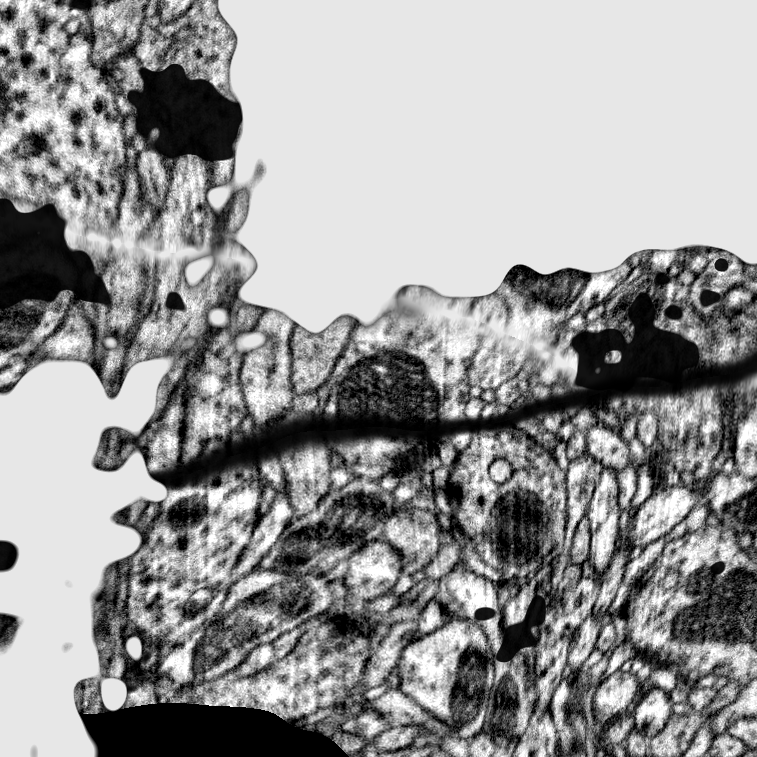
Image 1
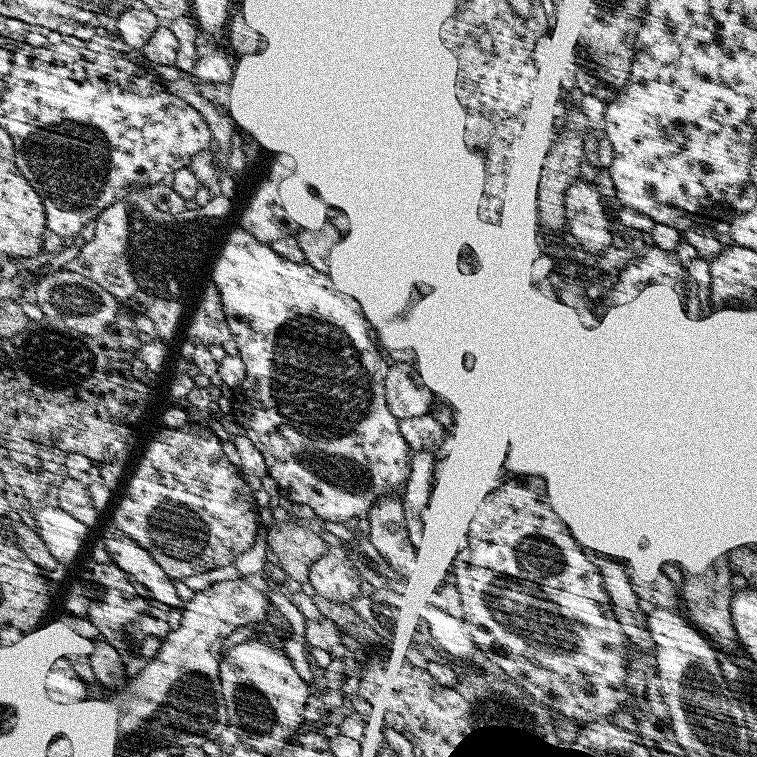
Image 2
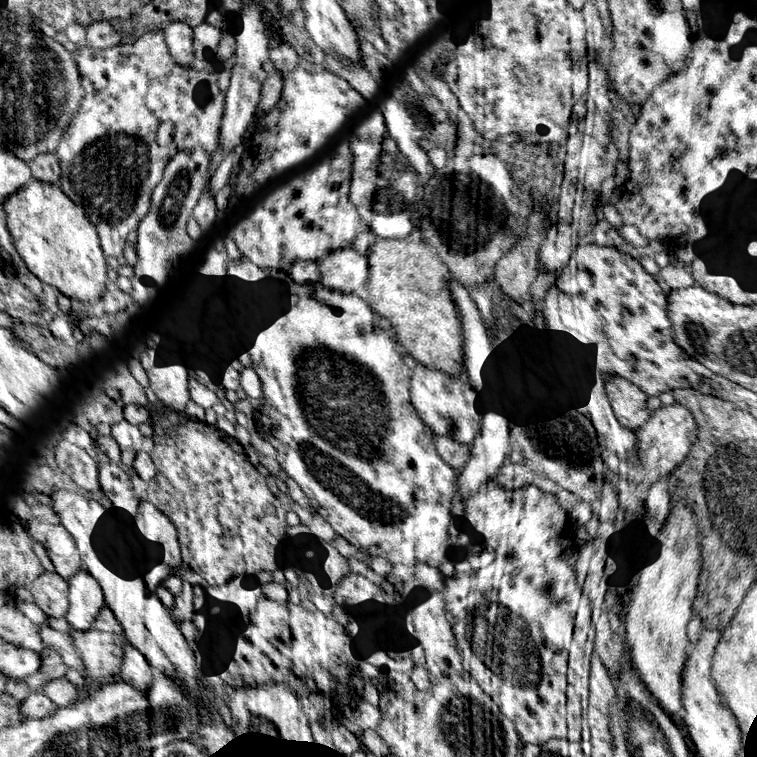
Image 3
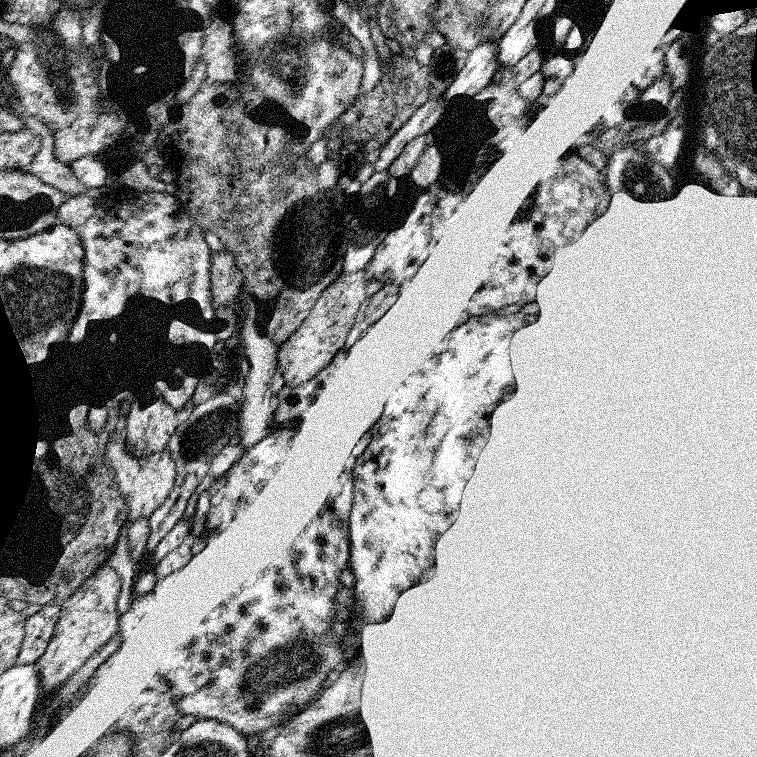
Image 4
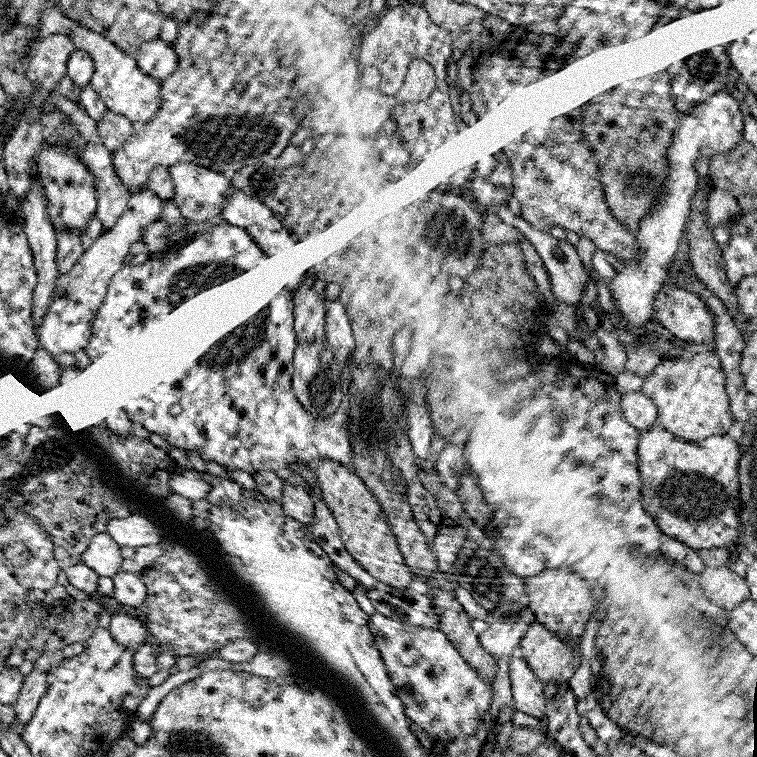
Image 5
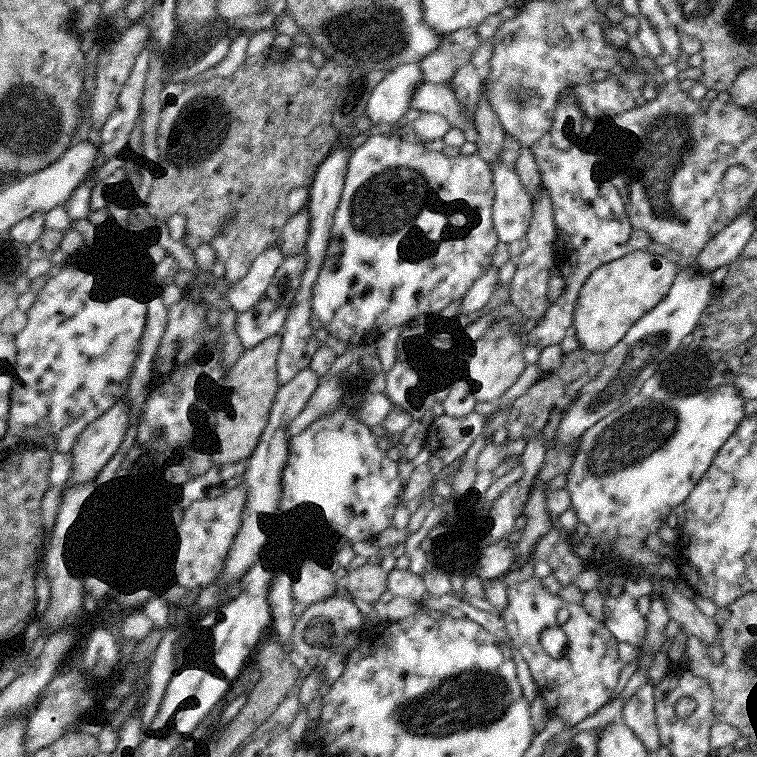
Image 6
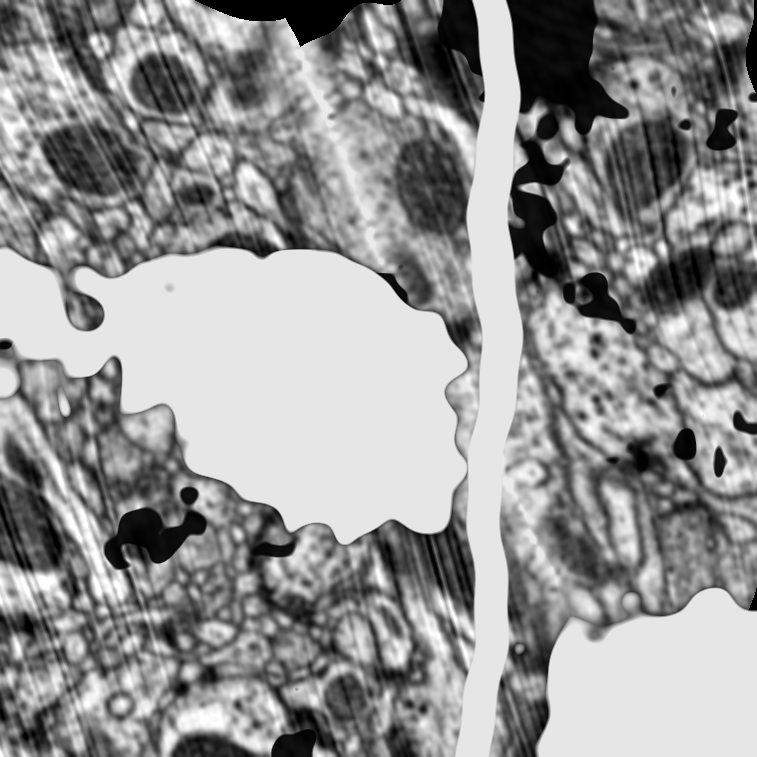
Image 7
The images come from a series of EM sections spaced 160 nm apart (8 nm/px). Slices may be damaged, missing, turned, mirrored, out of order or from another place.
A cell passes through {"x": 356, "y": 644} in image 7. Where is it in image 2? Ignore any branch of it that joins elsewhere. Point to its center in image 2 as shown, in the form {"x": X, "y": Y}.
{"x": 334, "y": 578}

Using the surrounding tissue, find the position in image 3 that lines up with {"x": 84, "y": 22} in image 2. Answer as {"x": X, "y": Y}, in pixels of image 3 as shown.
{"x": 127, "y": 24}

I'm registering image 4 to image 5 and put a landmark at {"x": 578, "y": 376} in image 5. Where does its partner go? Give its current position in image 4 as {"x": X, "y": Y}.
{"x": 135, "y": 189}

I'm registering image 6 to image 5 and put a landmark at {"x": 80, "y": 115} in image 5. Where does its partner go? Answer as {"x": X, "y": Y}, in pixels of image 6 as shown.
{"x": 518, "y": 16}

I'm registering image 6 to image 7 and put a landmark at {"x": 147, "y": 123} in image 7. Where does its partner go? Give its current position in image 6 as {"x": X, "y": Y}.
{"x": 459, "y": 47}

